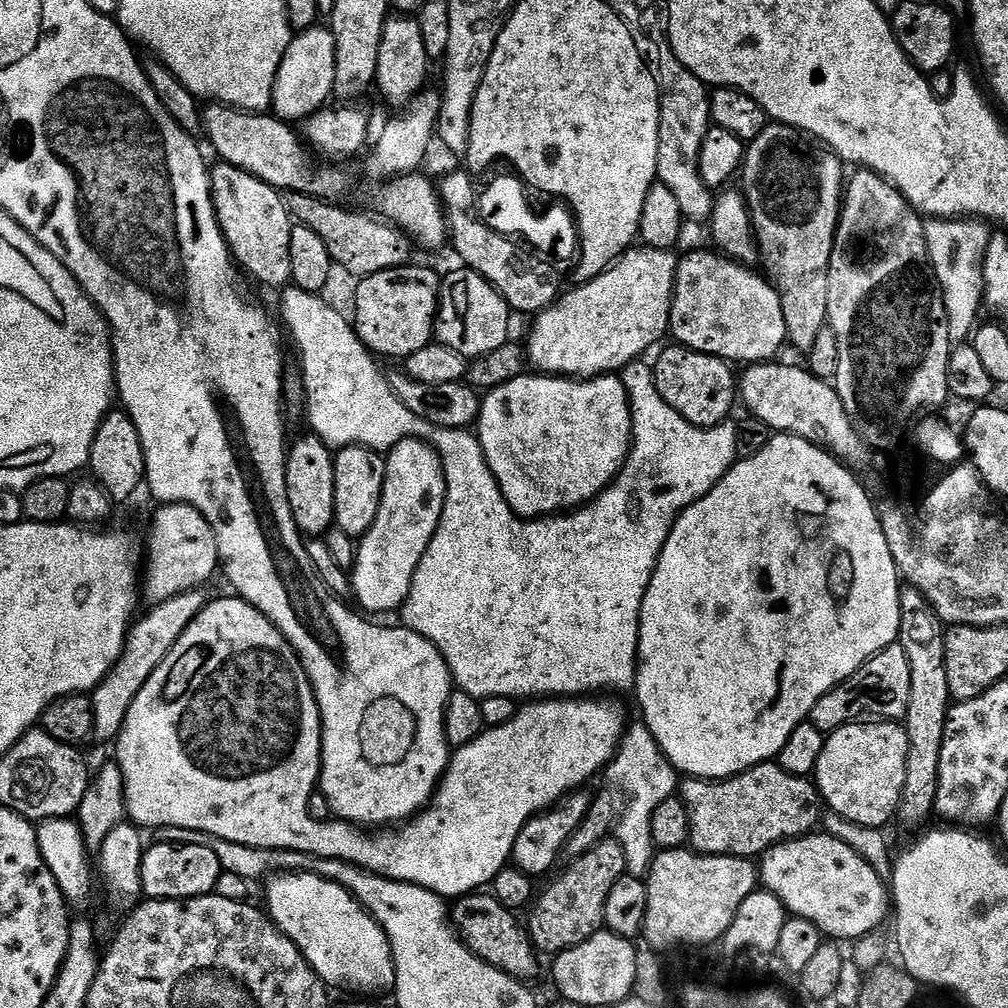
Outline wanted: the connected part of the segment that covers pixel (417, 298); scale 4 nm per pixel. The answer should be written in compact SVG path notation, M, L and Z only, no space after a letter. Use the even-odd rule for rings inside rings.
M405 266L382 270L373 276L365 276L356 288L356 318L354 327L358 338L368 348L368 351L381 356L401 356L407 358L433 343L436 331L436 311L440 305L441 277L436 276L432 268L416 268Z

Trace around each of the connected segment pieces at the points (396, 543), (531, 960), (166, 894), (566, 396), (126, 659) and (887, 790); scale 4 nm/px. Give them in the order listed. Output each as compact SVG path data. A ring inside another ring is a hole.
M404 440L387 453L378 518L374 518L374 526L359 537L356 564L350 570L352 596L365 613L403 609L418 570L418 562L422 562L440 525L446 496L444 466L432 444L424 444L421 440Z
M477 890L469 895L459 897L451 905L450 919L452 927L456 930L461 943L480 960L484 960L490 966L502 970L515 980L528 982L528 979L536 972L536 959L538 953L528 939L525 929L516 919L517 913L511 912L496 897ZM456 904L456 905L455 905Z
M207 843L151 845L141 860L141 893L150 900L189 900L215 893L220 876L218 854Z
M525 374L481 399L479 428L484 457L512 511L521 518L552 518L591 504L615 481L632 448L632 407L623 379L616 374L591 378Z
M204 590L178 594L166 602L149 607L148 616L144 616L131 625L124 653L119 662L108 673L104 683L99 688L93 688L90 693L92 701L92 740L95 743L111 745L119 736L126 722L126 714L130 714L130 706L134 706L134 698L138 698L138 690L150 682L150 674L162 666L162 662L174 650L178 638L202 614L202 610L210 603L210 596Z
M853 722L839 728L825 739L822 758L818 758L814 773L814 783L823 803L831 811L850 822L871 828L883 829L884 824L894 820L902 798L902 786L906 786L908 732L900 727L896 722Z

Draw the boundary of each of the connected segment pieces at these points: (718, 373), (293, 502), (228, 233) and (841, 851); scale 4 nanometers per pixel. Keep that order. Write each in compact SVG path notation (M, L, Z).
M671 346L654 360L654 375L656 385L662 394L662 398L671 408L678 410L686 422L690 422L699 428L713 428L715 424L723 424L729 419L732 412L732 403L738 400L738 380L730 369L729 361L719 360L717 356L708 356L705 352L696 352L692 348L683 346Z
M307 434L301 440L291 441L286 452L286 490L290 498L290 510L301 533L308 538L320 538L333 527L336 519L334 510L334 482L336 462L333 449L315 434Z
M217 163L217 168L211 169L212 201L216 203L216 217L220 222L220 228L224 231L224 237L228 243L228 249L232 251L232 259L241 269L244 268L260 284L268 288L283 290L292 284L292 271L290 270L290 234L294 227L294 216L288 213L284 200L277 189L272 188L266 182L262 182L256 176L242 171L229 164Z
M827 834L799 836L796 840L773 844L759 861L758 880L784 903L792 916L814 922L820 933L836 942L855 942L863 936L873 935L877 931L876 927L883 922L884 915L890 912L890 896L881 876L854 849L846 846L846 842L835 840Z

